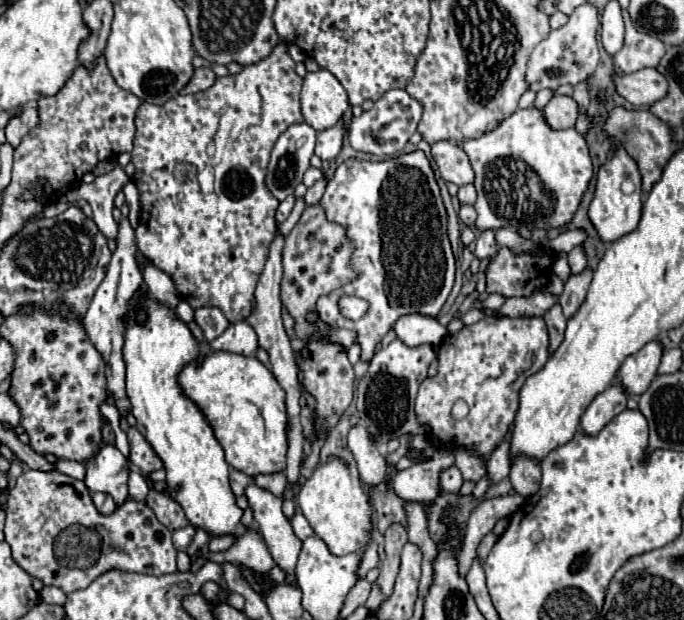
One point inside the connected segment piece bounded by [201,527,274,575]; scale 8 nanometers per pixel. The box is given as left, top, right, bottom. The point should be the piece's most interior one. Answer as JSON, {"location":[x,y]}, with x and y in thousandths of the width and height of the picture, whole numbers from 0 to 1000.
{"location":[365,889]}

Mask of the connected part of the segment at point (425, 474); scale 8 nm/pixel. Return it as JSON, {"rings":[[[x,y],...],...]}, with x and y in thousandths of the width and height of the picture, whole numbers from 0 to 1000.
{"rings":[[[637,727],[629,740],[582,760],[576,792],[594,808],[632,808],[643,798],[643,760],[664,750],[661,727]]]}

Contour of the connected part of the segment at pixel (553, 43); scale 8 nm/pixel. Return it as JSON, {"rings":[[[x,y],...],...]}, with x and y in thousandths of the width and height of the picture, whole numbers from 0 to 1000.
{"rings":[[[848,8],[836,24],[833,34],[807,50],[775,89],[775,102],[769,105],[769,134],[778,147],[792,144],[813,144],[819,137],[845,137],[857,131],[871,105],[874,105],[874,73],[871,73],[871,50],[874,50],[874,18],[865,8]]]}

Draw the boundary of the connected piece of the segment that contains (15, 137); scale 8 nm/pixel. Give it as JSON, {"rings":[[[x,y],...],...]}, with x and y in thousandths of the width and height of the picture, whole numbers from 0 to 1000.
{"rings":[[[35,169],[32,173],[32,185],[20,185],[15,192],[15,198],[9,202],[9,227],[23,237],[29,231],[29,224],[56,198],[56,179],[53,169]]]}

